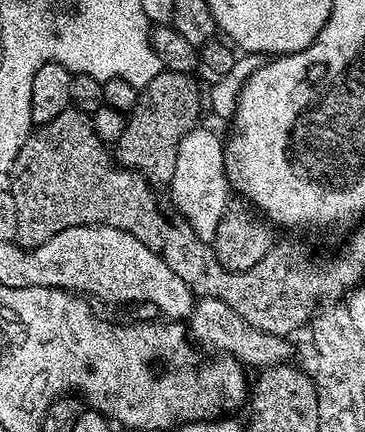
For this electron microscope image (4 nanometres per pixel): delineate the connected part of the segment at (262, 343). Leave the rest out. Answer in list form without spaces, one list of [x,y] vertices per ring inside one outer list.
[[[212,296],[195,300],[195,309],[191,311],[189,317],[189,328],[194,335],[196,332],[209,347],[219,348],[215,350],[235,357],[244,366],[252,364],[255,370],[270,368],[272,364],[286,364],[292,359],[290,344],[292,341],[288,337],[265,334],[261,330],[249,326],[249,322],[245,322],[245,318],[241,318],[241,314],[229,310],[229,306],[225,306],[225,302]]]

